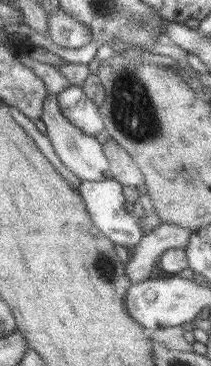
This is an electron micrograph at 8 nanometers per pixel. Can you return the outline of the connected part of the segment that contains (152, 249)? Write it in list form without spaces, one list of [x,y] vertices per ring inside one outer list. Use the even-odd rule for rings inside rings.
[[[161,222],[153,230],[150,230],[147,234],[143,234],[140,241],[130,250],[130,257],[128,257],[128,261],[124,264],[125,275],[130,280],[130,283],[135,284],[140,280],[149,278],[150,273],[152,273],[152,267],[158,265],[159,257],[164,253],[164,250],[170,248],[184,250],[191,233],[192,231],[188,231],[183,227]]]

